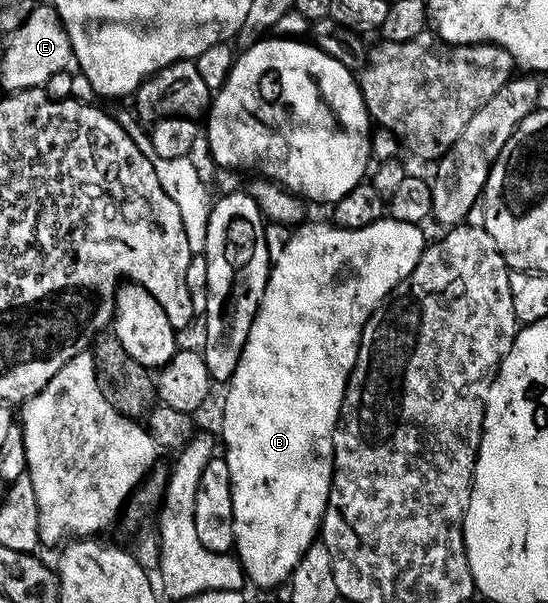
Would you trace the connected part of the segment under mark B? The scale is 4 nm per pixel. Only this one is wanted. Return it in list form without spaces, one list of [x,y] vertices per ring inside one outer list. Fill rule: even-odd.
[[[385,217],[380,223],[369,225],[365,229],[346,231],[330,222],[311,223],[300,226],[292,234],[285,246],[285,251],[273,259],[271,276],[265,289],[265,297],[259,306],[241,365],[231,378],[227,391],[227,404],[223,407],[222,446],[227,446],[225,458],[229,465],[229,477],[233,489],[233,525],[235,526],[235,550],[246,578],[259,587],[279,587],[290,580],[291,574],[301,565],[301,557],[320,538],[323,530],[323,518],[331,506],[331,486],[335,480],[335,429],[339,426],[339,414],[343,412],[343,402],[347,392],[347,382],[351,380],[353,369],[359,360],[359,343],[363,339],[363,330],[373,313],[394,296],[395,291],[417,269],[421,257],[427,252],[429,239],[423,236],[424,228],[417,223],[402,223]]]

